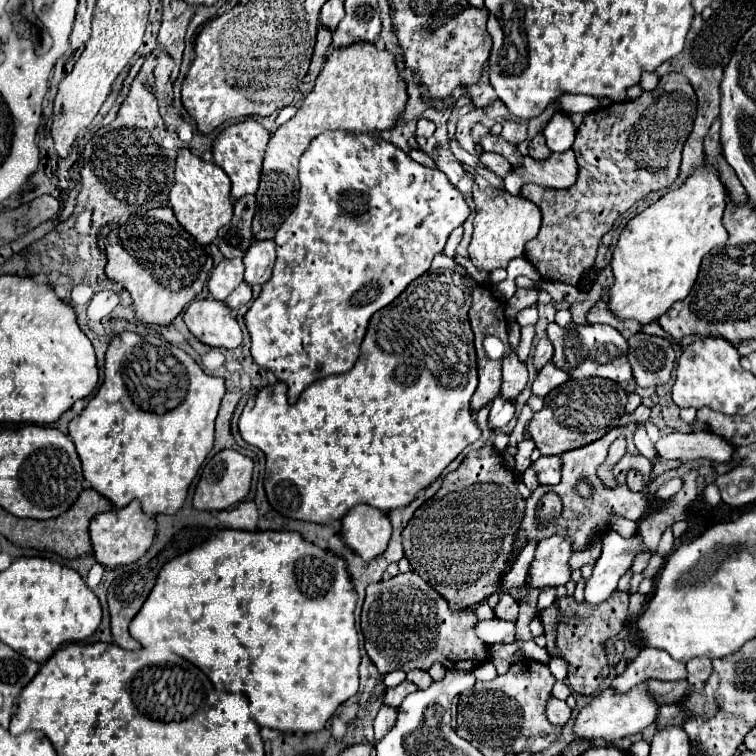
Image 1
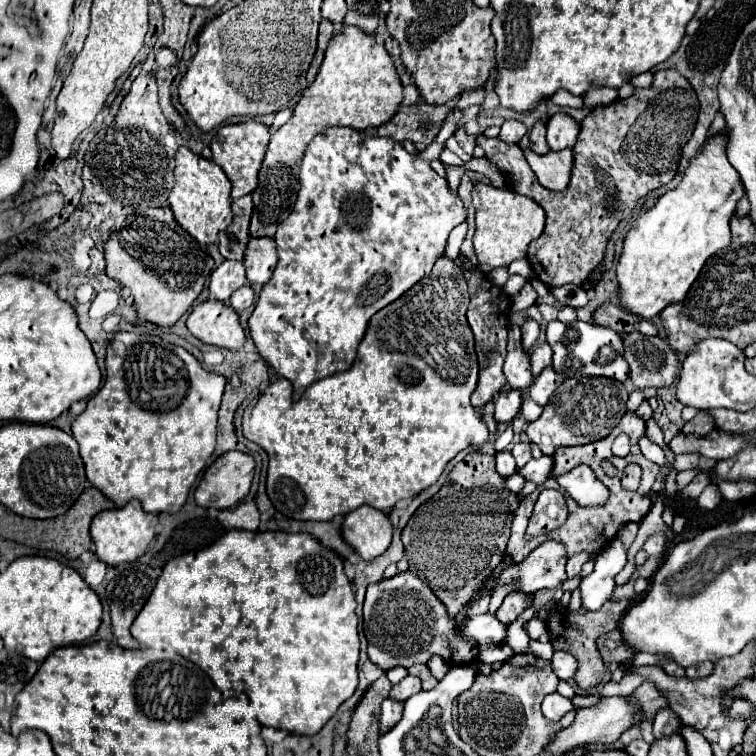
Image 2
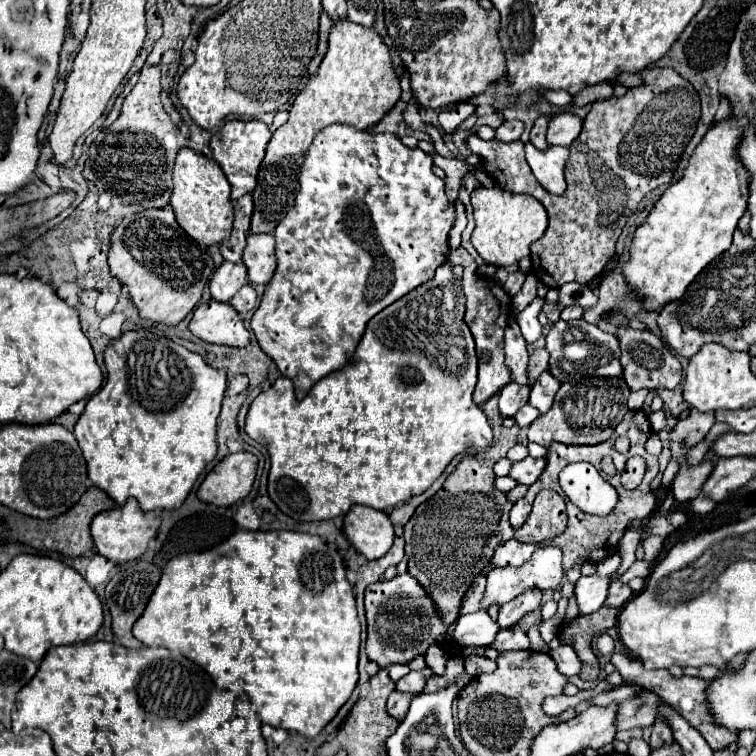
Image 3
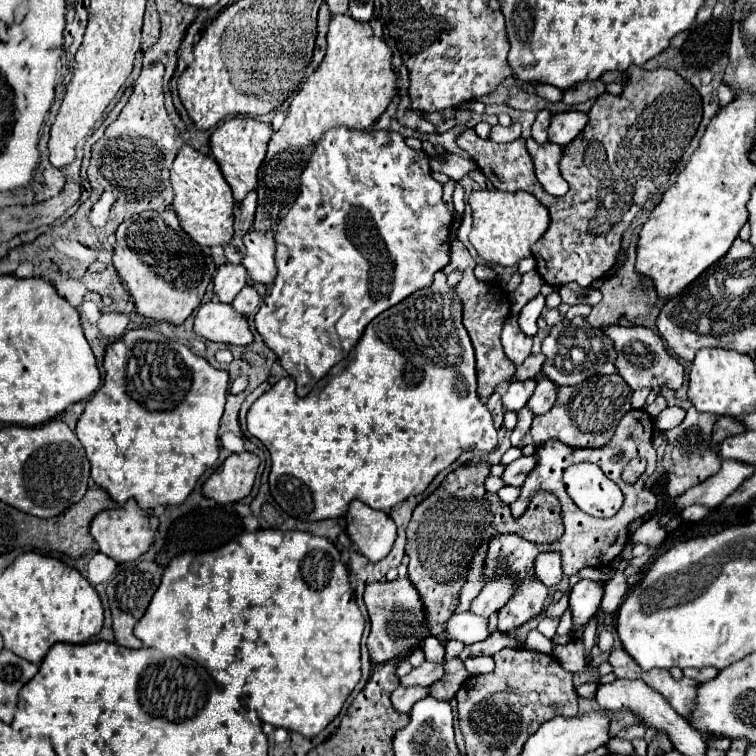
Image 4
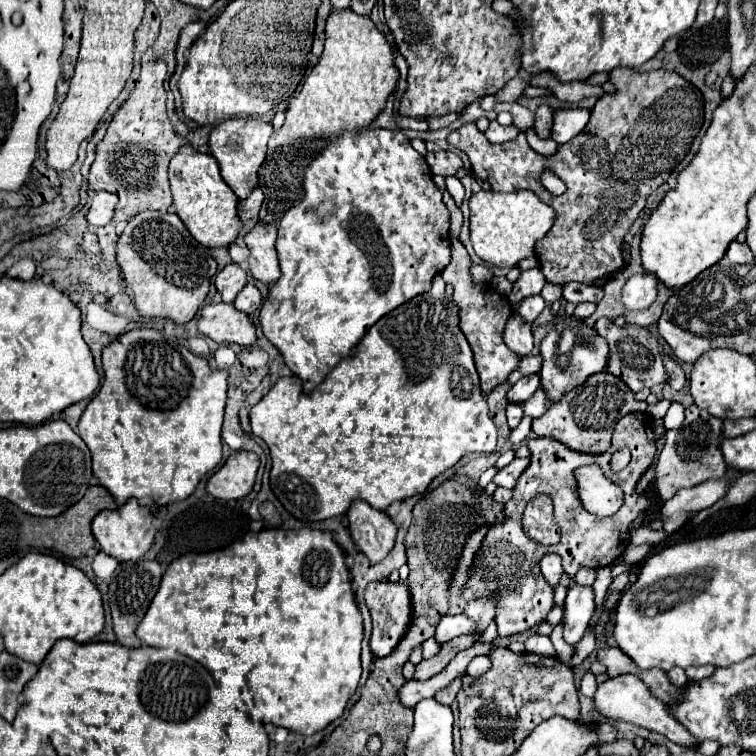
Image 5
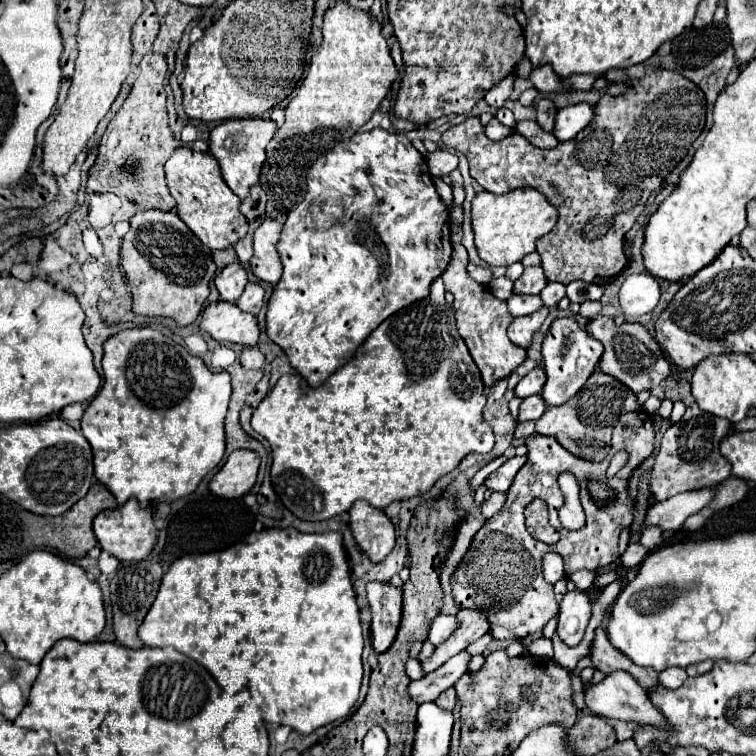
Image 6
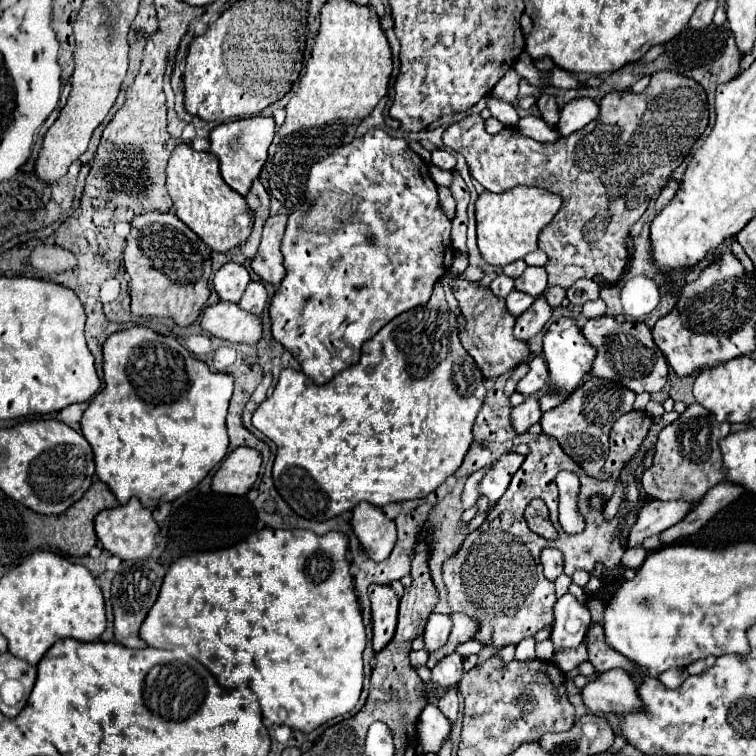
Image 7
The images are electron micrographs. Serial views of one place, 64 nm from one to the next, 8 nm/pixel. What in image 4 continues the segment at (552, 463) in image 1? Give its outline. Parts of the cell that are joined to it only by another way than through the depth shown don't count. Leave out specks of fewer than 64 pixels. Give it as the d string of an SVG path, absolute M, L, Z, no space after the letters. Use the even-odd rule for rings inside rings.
M522 456L506 466L506 472L502 478L506 480L508 486L522 486L526 476L536 468L536 464L538 464L536 456Z

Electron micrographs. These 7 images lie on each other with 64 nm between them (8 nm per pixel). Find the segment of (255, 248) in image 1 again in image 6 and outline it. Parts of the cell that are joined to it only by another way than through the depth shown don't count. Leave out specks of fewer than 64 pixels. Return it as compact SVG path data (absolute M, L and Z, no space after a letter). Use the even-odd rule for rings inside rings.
M266 218L252 236L254 256L250 260L250 270L262 282L276 284L282 276L282 264L276 252L276 242L280 238L282 224L278 220Z

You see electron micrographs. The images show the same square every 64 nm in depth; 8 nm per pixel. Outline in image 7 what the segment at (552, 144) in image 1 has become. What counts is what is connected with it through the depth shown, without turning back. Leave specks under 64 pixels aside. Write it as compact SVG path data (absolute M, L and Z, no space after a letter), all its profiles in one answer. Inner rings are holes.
M576 98L560 110L560 120L556 130L560 136L568 136L576 130L582 130L588 122L596 120L596 114L598 114L598 104L592 98Z

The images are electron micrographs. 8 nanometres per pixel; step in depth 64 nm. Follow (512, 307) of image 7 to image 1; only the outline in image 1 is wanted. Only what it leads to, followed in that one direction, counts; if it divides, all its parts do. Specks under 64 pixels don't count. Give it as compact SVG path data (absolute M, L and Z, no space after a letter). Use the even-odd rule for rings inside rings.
M526 326L526 328L522 328L522 336L520 336L520 344L518 344L518 350L516 350L516 354L518 354L520 362L524 362L524 364L526 364L526 360L528 360L528 354L530 354L532 338L534 338L534 326Z

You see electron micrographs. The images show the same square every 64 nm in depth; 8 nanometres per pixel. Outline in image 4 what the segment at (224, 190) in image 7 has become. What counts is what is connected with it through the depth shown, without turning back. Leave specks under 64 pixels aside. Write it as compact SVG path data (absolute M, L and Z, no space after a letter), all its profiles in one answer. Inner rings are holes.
M184 144L178 150L178 156L172 164L170 182L174 188L172 208L184 232L200 246L226 246L234 234L234 228L232 228L234 198L228 182L220 172L218 162L212 156L206 156L190 148L188 144Z

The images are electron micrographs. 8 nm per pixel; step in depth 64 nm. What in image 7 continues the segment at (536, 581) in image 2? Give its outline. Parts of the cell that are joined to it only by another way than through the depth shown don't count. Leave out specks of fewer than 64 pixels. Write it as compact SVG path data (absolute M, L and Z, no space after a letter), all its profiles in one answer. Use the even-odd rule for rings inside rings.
M546 548L542 552L542 564L544 564L544 576L548 580L556 580L562 574L562 554L560 554L560 550ZM460 612L452 614L452 622L454 622L454 626L452 626L452 632L450 632L448 642L446 642L440 650L434 650L434 652L430 654L430 658L428 658L428 662L426 662L426 666L428 666L430 670L432 670L442 658L446 658L448 654L452 654L460 644L464 644L464 642L468 642L468 640L474 640L476 634L478 634L478 630L480 630L480 624L478 624L476 620L472 620L470 616L460 614Z

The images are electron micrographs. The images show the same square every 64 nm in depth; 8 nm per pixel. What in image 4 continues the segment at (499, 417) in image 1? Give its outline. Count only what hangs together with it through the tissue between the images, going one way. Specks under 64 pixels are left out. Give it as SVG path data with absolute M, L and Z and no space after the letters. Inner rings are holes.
M512 380L506 394L502 396L502 406L510 412L518 412L520 408L526 406L534 386L536 386L534 380Z

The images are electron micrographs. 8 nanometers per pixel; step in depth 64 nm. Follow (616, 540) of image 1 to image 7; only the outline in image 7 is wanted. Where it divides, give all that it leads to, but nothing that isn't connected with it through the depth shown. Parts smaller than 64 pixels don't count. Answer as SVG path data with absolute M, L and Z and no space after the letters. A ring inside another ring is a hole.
M564 594L562 598L558 598L554 606L554 624L552 624L554 648L558 650L580 646L590 624L592 618L586 604L578 602L572 594Z

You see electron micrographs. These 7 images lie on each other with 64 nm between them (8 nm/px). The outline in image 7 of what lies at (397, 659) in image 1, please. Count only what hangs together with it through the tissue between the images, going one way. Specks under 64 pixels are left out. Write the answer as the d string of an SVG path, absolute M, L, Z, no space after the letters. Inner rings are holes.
M368 586L368 596L372 602L372 630L374 630L374 652L380 652L394 636L398 618L398 594L392 586Z

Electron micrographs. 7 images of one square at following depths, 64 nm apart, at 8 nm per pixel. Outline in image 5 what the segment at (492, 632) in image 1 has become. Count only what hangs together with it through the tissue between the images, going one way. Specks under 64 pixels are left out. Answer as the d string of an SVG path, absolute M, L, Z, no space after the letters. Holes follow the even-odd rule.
M456 614L456 616L444 616L436 628L436 642L444 644L456 636L464 636L464 634L482 634L478 630L478 626L466 616L466 614Z

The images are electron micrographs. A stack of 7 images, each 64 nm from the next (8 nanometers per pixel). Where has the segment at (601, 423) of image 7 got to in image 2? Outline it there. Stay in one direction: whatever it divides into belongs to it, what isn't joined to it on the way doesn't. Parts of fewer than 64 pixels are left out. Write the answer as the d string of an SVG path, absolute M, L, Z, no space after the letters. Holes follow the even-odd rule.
M568 378L550 396L538 420L530 422L526 434L542 454L552 456L560 446L580 446L602 440L626 414L628 390L622 382L610 378Z

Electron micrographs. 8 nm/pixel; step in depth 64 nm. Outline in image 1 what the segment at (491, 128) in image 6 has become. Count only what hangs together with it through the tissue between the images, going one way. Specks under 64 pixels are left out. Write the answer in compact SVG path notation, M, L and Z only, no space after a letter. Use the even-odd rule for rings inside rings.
M506 120L504 122L504 130L502 130L502 136L512 142L512 144L520 144L526 140L526 124L520 124L520 122L512 122L512 120Z

